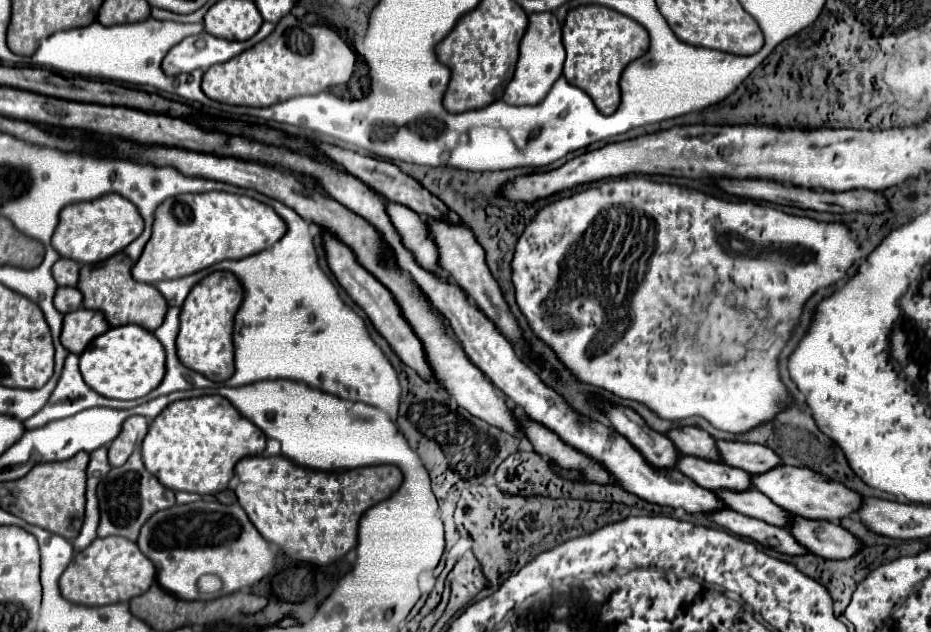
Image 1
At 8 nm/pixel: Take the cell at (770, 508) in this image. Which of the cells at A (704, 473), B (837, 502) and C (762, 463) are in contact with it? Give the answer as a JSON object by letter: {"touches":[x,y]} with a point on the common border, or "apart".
{"A":{"touches":[733,490]},"B":{"touches":[773,501]},"C":"apart"}

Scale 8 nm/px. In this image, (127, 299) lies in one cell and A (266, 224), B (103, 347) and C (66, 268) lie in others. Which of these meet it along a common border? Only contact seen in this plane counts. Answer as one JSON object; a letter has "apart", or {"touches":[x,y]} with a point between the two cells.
{"A":{"touches":[137,280]},"B":{"touches":[133,323]},"C":{"touches":[78,275]}}

